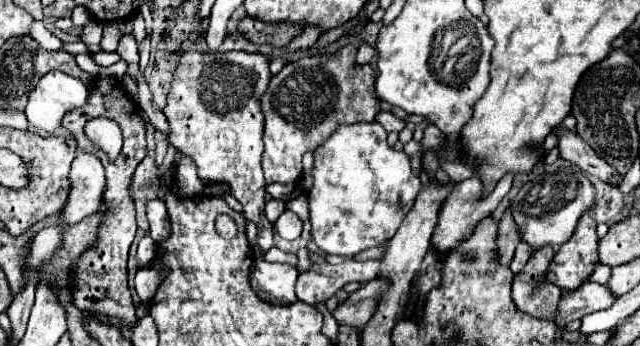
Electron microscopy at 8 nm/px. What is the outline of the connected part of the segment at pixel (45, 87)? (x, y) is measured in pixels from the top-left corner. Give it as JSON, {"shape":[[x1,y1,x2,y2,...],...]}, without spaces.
{"shape":[[61,71,43,75,29,95,25,115,35,129,53,133,67,111,81,107,89,91,81,79]]}

